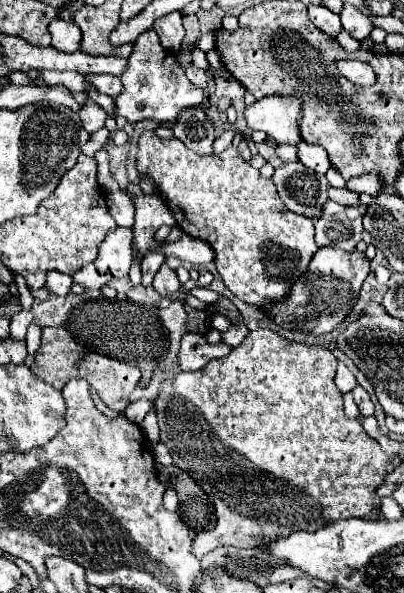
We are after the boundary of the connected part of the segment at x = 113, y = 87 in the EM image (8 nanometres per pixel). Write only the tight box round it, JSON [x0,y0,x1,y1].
[86,74,124,98]

